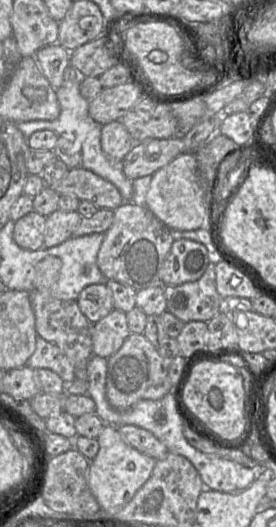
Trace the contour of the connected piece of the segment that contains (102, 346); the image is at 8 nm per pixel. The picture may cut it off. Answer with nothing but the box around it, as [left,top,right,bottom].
[93,309,130,359]

